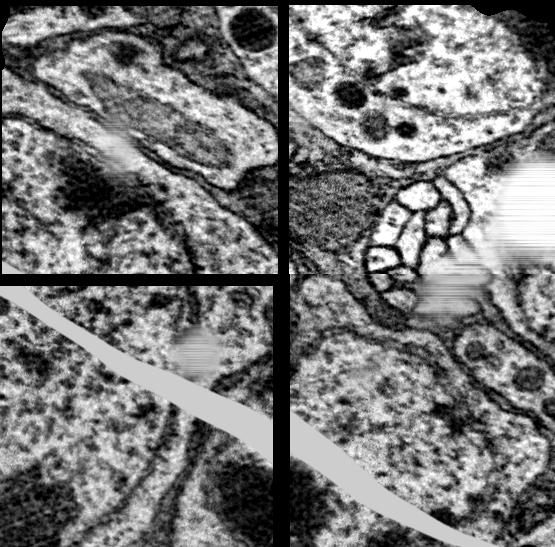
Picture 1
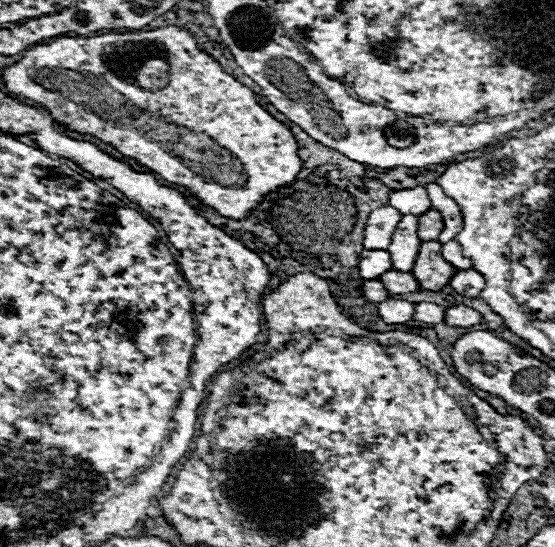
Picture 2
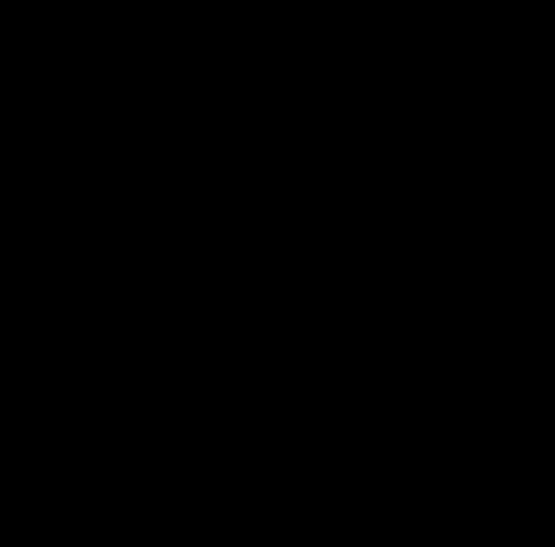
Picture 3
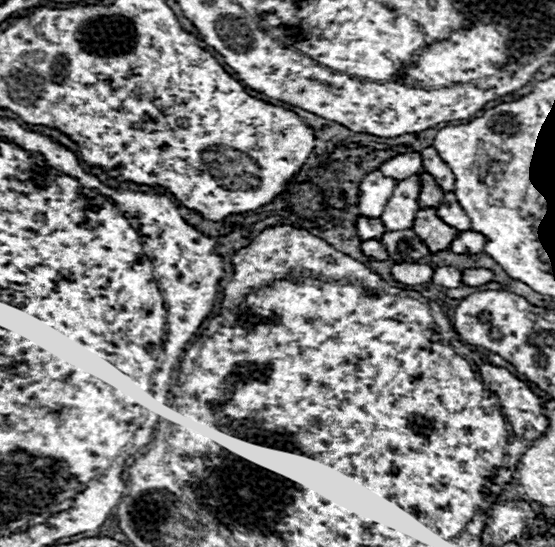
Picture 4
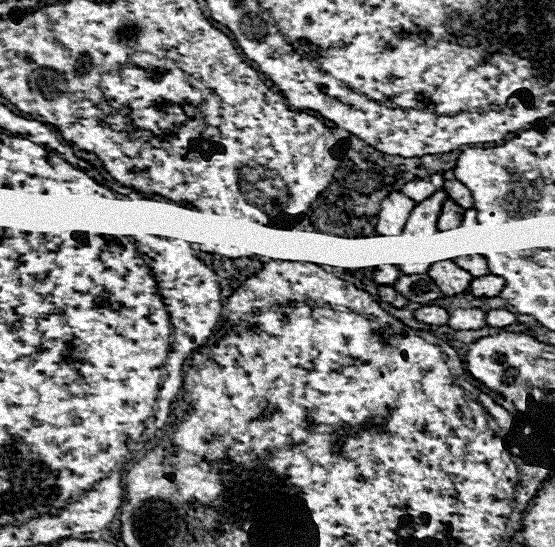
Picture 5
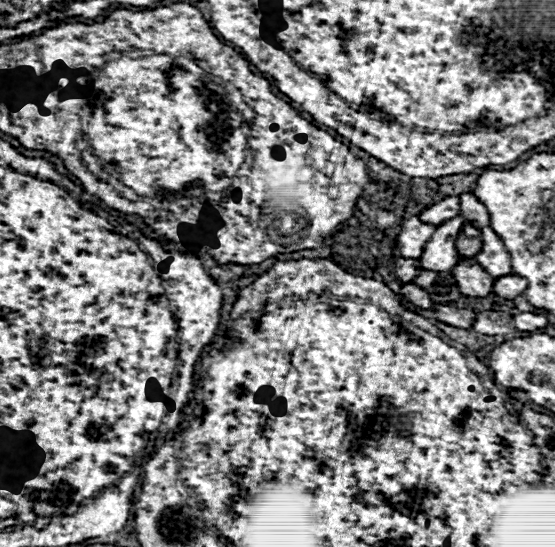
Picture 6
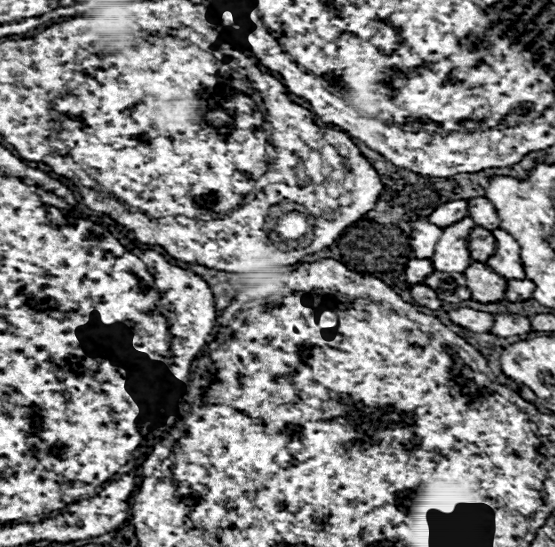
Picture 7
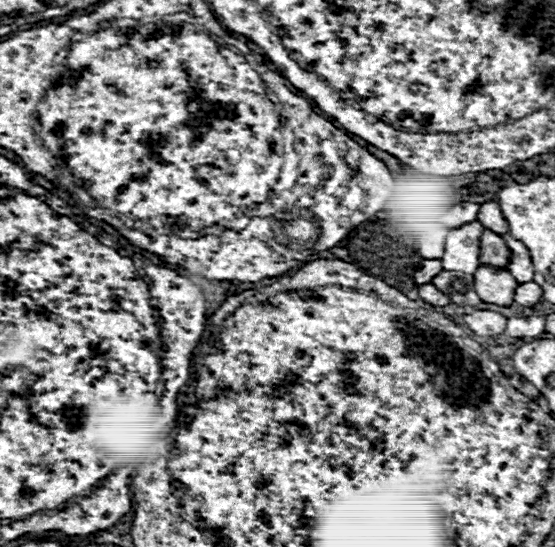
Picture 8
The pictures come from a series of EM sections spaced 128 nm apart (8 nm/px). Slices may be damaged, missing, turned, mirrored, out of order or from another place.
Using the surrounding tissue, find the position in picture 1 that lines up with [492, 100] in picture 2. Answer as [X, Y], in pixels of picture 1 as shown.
[507, 98]

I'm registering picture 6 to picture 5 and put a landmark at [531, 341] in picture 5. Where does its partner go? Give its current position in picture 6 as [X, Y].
[544, 343]

